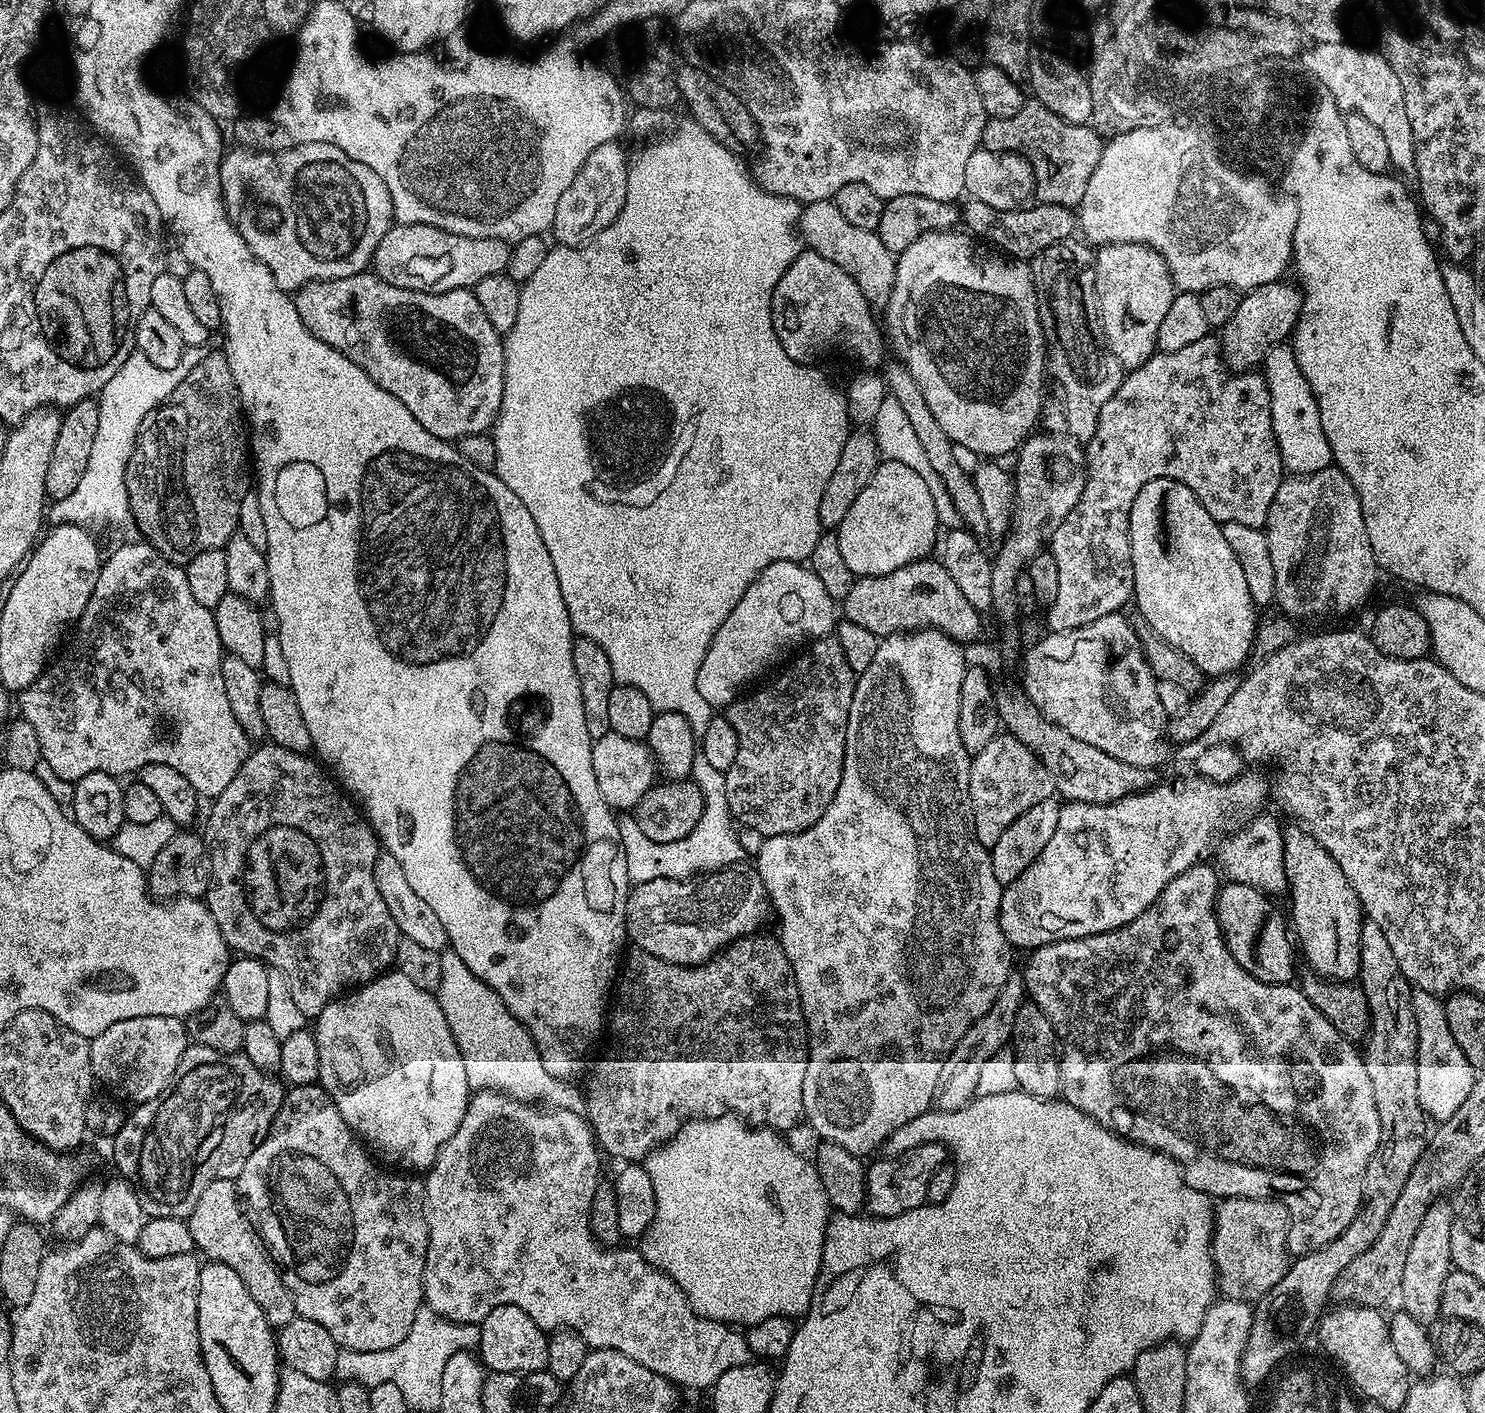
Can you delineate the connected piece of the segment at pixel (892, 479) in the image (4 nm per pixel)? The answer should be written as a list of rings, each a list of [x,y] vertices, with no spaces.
[[[888,460],[879,464],[874,478],[866,482],[862,494],[854,498],[854,506],[850,506],[846,518],[835,529],[842,558],[850,566],[853,577],[890,574],[890,570],[931,557],[942,528],[935,498],[934,488],[909,466]]]

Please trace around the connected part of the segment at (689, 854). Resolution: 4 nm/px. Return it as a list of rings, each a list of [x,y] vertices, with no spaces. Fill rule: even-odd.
[[[696,755],[692,766],[691,780],[702,790],[704,795],[704,813],[695,830],[685,839],[678,842],[650,842],[643,838],[623,841],[626,854],[626,870],[633,885],[642,882],[654,882],[654,878],[686,880],[697,874],[714,872],[717,868],[736,866],[745,859],[745,852],[739,844],[737,825],[726,802],[726,782],[724,773],[714,770],[710,762],[702,755]]]

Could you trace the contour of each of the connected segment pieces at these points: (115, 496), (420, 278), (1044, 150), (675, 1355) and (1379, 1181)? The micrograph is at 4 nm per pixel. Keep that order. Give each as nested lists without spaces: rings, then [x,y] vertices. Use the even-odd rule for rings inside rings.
[[[185,350],[182,354],[182,362],[178,362],[178,366],[174,366],[174,370],[158,370],[158,366],[151,364],[141,352],[133,351],[132,356],[126,358],[126,362],[122,362],[118,374],[114,374],[114,378],[110,378],[110,382],[106,382],[106,386],[98,393],[100,401],[98,434],[94,434],[94,446],[90,449],[90,462],[86,462],[86,474],[82,474],[82,482],[78,482],[78,490],[74,490],[74,494],[70,494],[64,500],[55,501],[51,505],[51,515],[53,512],[54,515],[60,516],[56,518],[62,518],[63,523],[81,526],[93,526],[92,524],[120,526],[132,520],[132,511],[128,509],[128,495],[124,479],[126,478],[126,466],[130,462],[132,451],[136,445],[138,430],[142,426],[146,414],[156,411],[161,404],[168,401],[170,394],[174,394],[178,382],[182,382],[182,378],[186,378],[186,374],[190,374],[192,365],[196,363],[197,359],[195,351]]]
[[[393,223],[386,234],[382,234],[382,242],[378,242],[374,250],[370,268],[382,282],[390,282],[390,286],[419,292],[449,292],[459,288],[475,289],[482,278],[507,272],[511,253],[507,240],[466,238],[425,224]]]
[[[1035,98],[1029,99],[1018,114],[1010,114],[1010,118],[990,118],[980,139],[980,147],[1021,156],[1032,167],[1039,203],[1070,209],[1082,202],[1082,194],[1086,194],[1090,174],[1094,174],[1094,166],[1102,158],[1104,146],[1105,141],[1095,128],[1066,122],[1066,118],[1058,118],[1054,110],[1046,110]]]
[[[476,1090],[471,1093],[466,1114],[462,1114],[462,1126],[454,1130],[454,1138],[446,1142],[446,1146],[423,1177],[424,1213],[428,1223],[428,1253],[424,1267],[424,1304],[442,1318],[452,1320],[455,1324],[474,1325],[479,1325],[480,1321],[486,1318],[486,1314],[494,1310],[494,1306],[518,1306],[518,1310],[526,1310],[526,1314],[534,1318],[539,1328],[577,1332],[588,1343],[589,1349],[618,1350],[626,1354],[626,1358],[634,1358],[634,1362],[646,1366],[646,1370],[654,1370],[654,1374],[666,1378],[681,1389],[711,1390],[722,1374],[726,1374],[726,1370],[734,1370],[734,1366],[749,1363],[747,1335],[739,1327],[698,1315],[690,1306],[688,1295],[666,1273],[656,1271],[656,1267],[645,1258],[644,1253],[635,1247],[632,1249],[624,1248],[625,1246],[597,1244],[592,1237],[590,1226],[590,1202],[594,1202],[594,1190],[600,1185],[602,1179],[602,1173],[600,1173],[602,1152],[587,1119],[579,1111],[577,1112],[572,1108],[549,1110],[544,1106],[528,1104],[525,1100],[510,1098],[501,1092]]]
[[[1365,919],[1364,925],[1362,926],[1362,942],[1360,943],[1360,975],[1358,977],[1358,983],[1359,983],[1360,989],[1362,989],[1363,992],[1366,993],[1368,996],[1368,1005],[1370,1006],[1370,1018],[1372,1019],[1372,1027],[1369,1028],[1368,1030],[1366,1043],[1363,1045],[1363,1048],[1362,1048],[1362,1055],[1364,1057],[1364,1065],[1366,1066],[1366,1074],[1370,1074],[1370,1083],[1374,1085],[1374,1103],[1376,1103],[1376,1105],[1378,1106],[1378,1118],[1380,1119],[1380,1141],[1378,1142],[1378,1150],[1370,1158],[1370,1166],[1366,1166],[1366,1178],[1364,1179],[1364,1185],[1362,1186],[1362,1202],[1360,1203],[1360,1209],[1358,1210],[1358,1214],[1354,1218],[1354,1222],[1350,1222],[1350,1226],[1346,1226],[1346,1230],[1342,1230],[1342,1234],[1338,1234],[1338,1238],[1334,1242],[1330,1242],[1329,1244],[1327,1244],[1327,1246],[1325,1246],[1322,1250],[1314,1250],[1313,1252],[1311,1252],[1310,1254],[1306,1254],[1305,1256],[1295,1257],[1295,1259],[1293,1259],[1291,1263],[1289,1263],[1288,1269],[1286,1270],[1286,1274],[1282,1278],[1282,1282],[1278,1282],[1278,1286],[1274,1286],[1274,1290],[1270,1290],[1269,1292],[1267,1292],[1262,1299],[1255,1301],[1255,1304],[1252,1310],[1252,1330],[1250,1332],[1250,1338],[1246,1342],[1246,1350],[1242,1354],[1242,1366],[1240,1367],[1240,1375],[1243,1376],[1245,1385],[1248,1385],[1248,1386],[1253,1386],[1252,1384],[1262,1383],[1263,1380],[1266,1379],[1267,1376],[1270,1375],[1272,1371],[1275,1370],[1276,1364],[1282,1363],[1283,1360],[1286,1359],[1287,1356],[1291,1354],[1291,1352],[1298,1351],[1300,1348],[1300,1343],[1302,1343],[1303,1340],[1306,1339],[1307,1336],[1311,1334],[1311,1332],[1313,1335],[1313,1333],[1317,1331],[1318,1321],[1320,1317],[1323,1316],[1326,1311],[1326,1305],[1324,1305],[1324,1303],[1327,1302],[1328,1296],[1330,1300],[1330,1295],[1333,1293],[1333,1290],[1335,1289],[1335,1286],[1336,1286],[1336,1279],[1340,1277],[1340,1275],[1342,1274],[1342,1270],[1346,1270],[1346,1266],[1350,1266],[1350,1262],[1354,1262],[1354,1258],[1358,1258],[1358,1254],[1366,1254],[1366,1250],[1370,1250],[1370,1246],[1374,1246],[1374,1242],[1378,1238],[1378,1234],[1382,1234],[1382,1226],[1386,1226],[1386,1218],[1390,1218],[1390,1210],[1394,1210],[1394,1202],[1398,1202],[1398,1194],[1402,1194],[1402,1186],[1406,1186],[1406,1178],[1410,1178],[1410,1172],[1414,1170],[1414,1166],[1418,1163],[1418,1161],[1422,1157],[1424,1157],[1424,1149],[1427,1148],[1428,1141],[1430,1139],[1430,1127],[1428,1128],[1428,1125],[1430,1124],[1429,1124],[1429,1121],[1426,1119],[1426,1115],[1422,1106],[1420,1106],[1418,1102],[1418,1083],[1417,1083],[1418,1062],[1416,1060],[1418,1058],[1419,1040],[1418,1040],[1418,1025],[1415,1021],[1414,1006],[1412,1005],[1412,997],[1413,997],[1414,989],[1412,985],[1409,984],[1408,979],[1404,977],[1404,975],[1402,974],[1402,970],[1398,966],[1398,958],[1394,958],[1394,950],[1390,950],[1390,942],[1386,942],[1386,934],[1382,934],[1382,926],[1378,926],[1378,922],[1374,922],[1373,920],[1370,920],[1370,919]]]

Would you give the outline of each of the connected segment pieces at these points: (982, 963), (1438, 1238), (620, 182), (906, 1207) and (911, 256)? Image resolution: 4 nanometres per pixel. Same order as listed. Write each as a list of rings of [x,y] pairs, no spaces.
[[[937,628],[895,632],[893,636],[883,637],[878,646],[878,654],[874,654],[870,666],[866,666],[866,670],[859,673],[856,678],[854,702],[850,702],[850,718],[846,722],[846,750],[844,751],[842,782],[838,786],[836,797],[832,799],[830,806],[822,814],[822,818],[818,818],[818,822],[814,822],[814,826],[810,826],[804,832],[795,832],[785,836],[769,836],[764,839],[761,849],[754,855],[754,862],[756,862],[756,864],[754,863],[754,871],[762,878],[762,886],[766,890],[771,907],[774,909],[774,916],[780,919],[778,939],[781,946],[784,947],[784,953],[790,966],[794,970],[794,978],[798,982],[798,994],[804,1011],[804,1025],[808,1027],[808,1065],[806,1066],[806,1082],[802,1082],[804,1120],[820,1135],[821,1141],[829,1140],[838,1146],[846,1146],[846,1150],[850,1150],[861,1158],[871,1157],[873,1155],[871,1152],[875,1148],[876,1151],[883,1149],[886,1140],[900,1126],[911,1125],[916,1122],[912,1120],[918,1119],[927,1108],[933,1107],[932,1099],[934,1098],[934,1090],[938,1086],[938,1073],[942,1070],[942,1062],[946,1062],[950,1050],[954,1050],[954,1046],[958,1046],[958,1038],[962,1038],[962,1034],[966,1034],[966,1030],[970,1030],[970,1026],[974,1026],[974,1022],[978,1022],[978,1018],[982,1018],[982,1014],[986,1014],[986,1010],[990,1010],[994,998],[998,998],[1002,986],[1006,986],[1008,977],[1014,972],[1014,968],[1012,968],[1014,949],[1002,934],[1002,926],[1000,925],[1002,886],[998,882],[998,878],[994,878],[994,866],[989,849],[983,848],[977,842],[976,831],[972,825],[972,803],[970,802],[972,756],[966,750],[966,746],[962,746],[962,734],[958,734],[958,701],[962,699],[962,678],[966,667],[964,652],[965,649],[961,645],[957,644],[955,640],[951,640],[946,634],[942,634]]]
[[[1433,1202],[1430,1210],[1426,1210],[1426,1218],[1422,1218],[1418,1234],[1414,1234],[1414,1243],[1410,1245],[1398,1293],[1399,1307],[1403,1312],[1425,1326],[1435,1325],[1441,1319],[1442,1282],[1446,1282],[1448,1273],[1454,1268],[1450,1254],[1450,1226],[1454,1208],[1451,1203],[1440,1203],[1444,1202]]]
[[[620,142],[603,144],[589,154],[574,182],[570,182],[570,190],[566,190],[562,198],[558,198],[558,210],[554,210],[554,222],[550,229],[551,239],[557,245],[581,248],[602,230],[606,230],[606,226],[610,226],[614,218],[618,218],[626,202],[629,163],[629,153],[624,153]]]
[[[939,1143],[916,1146],[900,1156],[873,1159],[873,1164],[867,1165],[864,1177],[867,1211],[876,1218],[894,1218],[920,1207],[927,1201],[926,1186],[930,1186],[934,1170],[941,1168],[949,1156],[948,1149]]]
[[[960,230],[922,234],[922,238],[918,238],[913,244],[906,246],[904,252],[899,253],[894,274],[894,290],[882,315],[888,323],[888,336],[892,339],[893,350],[896,351],[895,359],[908,369],[910,378],[914,378],[918,390],[926,398],[926,406],[930,406],[930,414],[934,414],[934,419],[941,424],[942,430],[946,430],[953,445],[961,449],[964,447],[968,452],[977,452],[980,458],[997,458],[1000,455],[1015,453],[1020,445],[1033,435],[1035,428],[1032,427],[1035,426],[1036,419],[1039,416],[1041,419],[1042,409],[1046,404],[1046,349],[1044,331],[1038,318],[1038,302],[1031,267],[1025,261],[997,254],[992,250],[979,252],[975,246],[977,247],[973,237]]]

